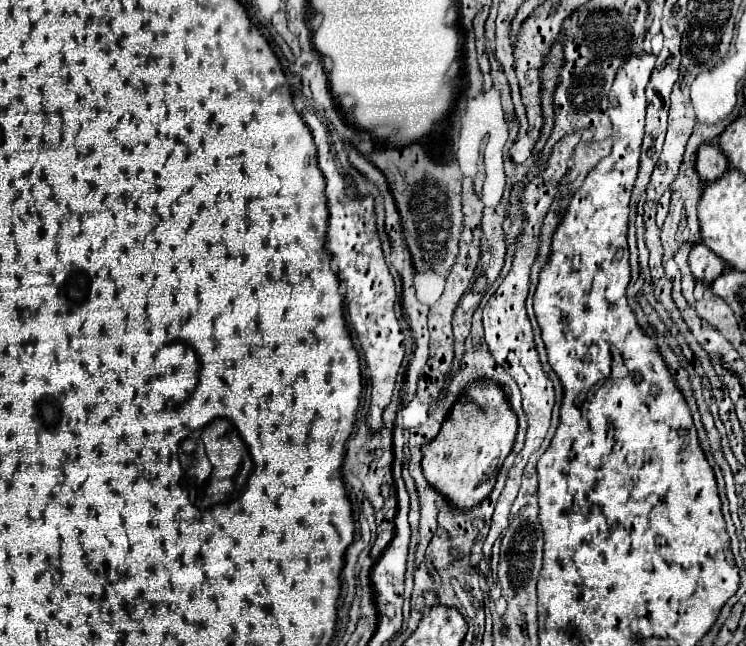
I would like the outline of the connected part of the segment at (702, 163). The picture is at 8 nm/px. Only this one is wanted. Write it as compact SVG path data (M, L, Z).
M703 144L703 148L699 148L699 152L697 152L695 168L697 168L701 182L709 184L713 180L719 180L729 170L729 164L717 144L709 144L709 146Z

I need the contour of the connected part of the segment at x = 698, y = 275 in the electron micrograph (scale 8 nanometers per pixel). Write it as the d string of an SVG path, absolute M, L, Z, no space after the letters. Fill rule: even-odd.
M695 244L689 254L689 266L697 282L711 284L725 268L723 260L719 260L705 244Z

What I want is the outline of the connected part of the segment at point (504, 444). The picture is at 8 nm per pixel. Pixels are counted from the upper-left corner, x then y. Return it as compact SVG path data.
M475 382L441 426L441 432L423 446L425 480L457 510L471 510L489 498L497 474L509 456L517 436L515 412L507 404L503 390L491 382Z

